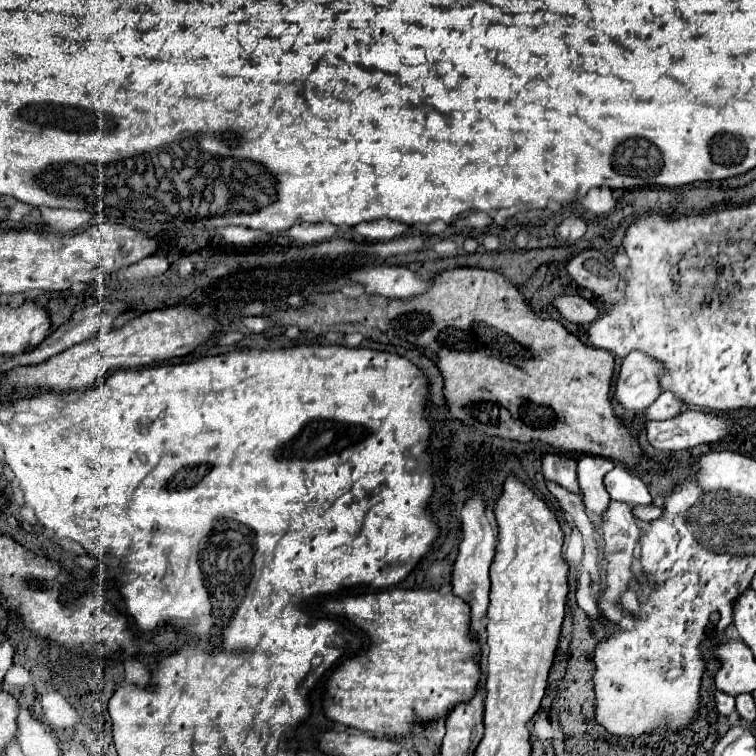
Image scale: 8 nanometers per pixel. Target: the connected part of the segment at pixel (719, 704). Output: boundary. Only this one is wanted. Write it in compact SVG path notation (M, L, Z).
M716 690L714 698L716 698L716 708L718 708L718 712L720 712L720 714L728 716L730 712L734 712L734 696L730 696L730 694L726 694L726 692L718 692L718 690Z

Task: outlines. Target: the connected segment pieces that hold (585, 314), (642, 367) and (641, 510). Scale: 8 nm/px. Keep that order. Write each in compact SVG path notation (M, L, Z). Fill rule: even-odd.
M558 296L554 300L554 306L568 322L574 322L574 324L590 324L600 316L600 310L596 308L596 304L582 296Z
M632 350L620 368L616 400L628 410L646 410L662 394L662 372L666 372L662 364L650 360L644 352Z
M634 506L634 516L638 516L642 522L652 522L662 516L662 508L658 506Z

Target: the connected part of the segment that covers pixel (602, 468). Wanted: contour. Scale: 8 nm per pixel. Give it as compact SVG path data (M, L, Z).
M582 456L578 460L578 480L580 488L584 492L584 504L588 514L600 518L602 512L610 506L610 494L604 486L604 476L610 472L616 464L602 456Z

